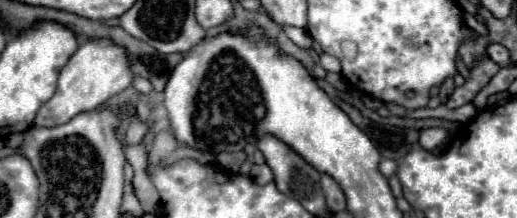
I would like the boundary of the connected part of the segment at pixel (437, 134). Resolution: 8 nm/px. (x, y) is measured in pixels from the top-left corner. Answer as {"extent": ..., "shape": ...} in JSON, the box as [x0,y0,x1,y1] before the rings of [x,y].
{"extent":[419,128,447,150],"shape":[[[427,128],[427,130],[421,130],[421,132],[419,132],[419,146],[421,146],[423,150],[433,150],[433,148],[437,148],[445,138],[447,138],[447,130],[443,130],[443,128]]]}

